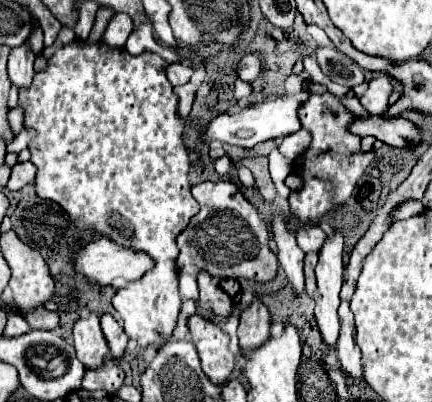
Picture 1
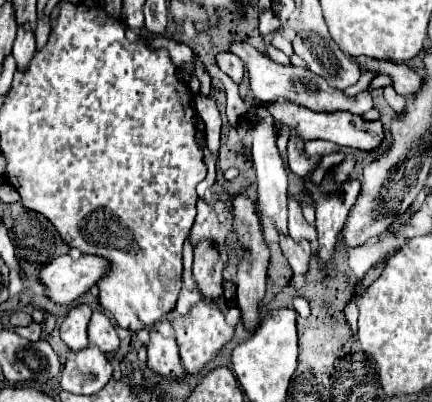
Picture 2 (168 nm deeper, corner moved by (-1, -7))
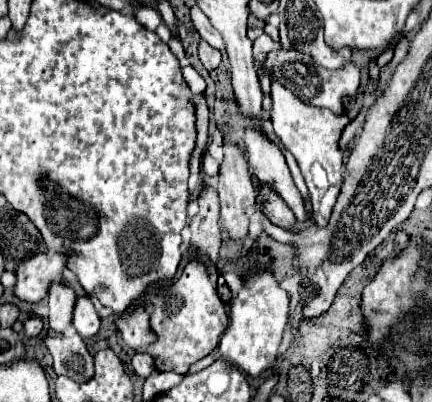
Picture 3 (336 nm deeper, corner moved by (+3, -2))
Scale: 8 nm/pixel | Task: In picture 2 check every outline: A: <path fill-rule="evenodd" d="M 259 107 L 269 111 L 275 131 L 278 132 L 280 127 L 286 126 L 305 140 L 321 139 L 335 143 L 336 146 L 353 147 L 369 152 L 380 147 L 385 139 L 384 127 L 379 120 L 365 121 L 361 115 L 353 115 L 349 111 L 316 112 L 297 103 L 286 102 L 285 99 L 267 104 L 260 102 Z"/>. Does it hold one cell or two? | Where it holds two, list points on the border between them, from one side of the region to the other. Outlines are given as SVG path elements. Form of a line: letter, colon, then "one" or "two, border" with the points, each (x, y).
A: one

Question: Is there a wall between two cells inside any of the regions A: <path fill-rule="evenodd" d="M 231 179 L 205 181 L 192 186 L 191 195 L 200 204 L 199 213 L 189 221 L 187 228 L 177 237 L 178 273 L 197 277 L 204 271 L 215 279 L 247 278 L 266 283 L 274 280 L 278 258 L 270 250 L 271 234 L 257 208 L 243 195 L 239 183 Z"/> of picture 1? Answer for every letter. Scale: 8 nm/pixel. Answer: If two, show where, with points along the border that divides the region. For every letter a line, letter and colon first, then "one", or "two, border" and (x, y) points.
A: one

